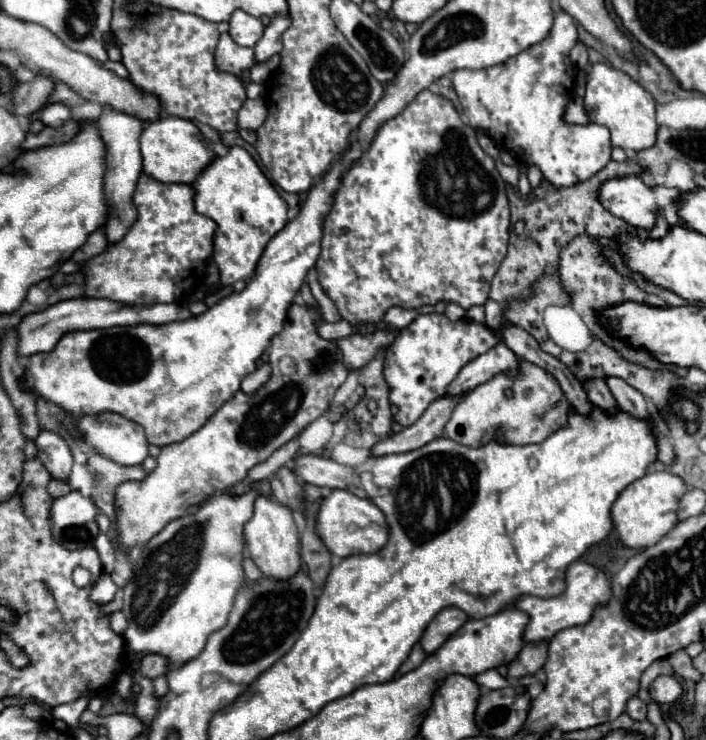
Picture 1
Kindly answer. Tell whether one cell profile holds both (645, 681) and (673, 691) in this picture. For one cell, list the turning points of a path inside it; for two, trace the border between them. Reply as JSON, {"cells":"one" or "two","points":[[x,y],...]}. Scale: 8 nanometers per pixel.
{"cells":"two","points":[[649,689],[650,685],[652,685],[656,677],[659,677],[660,675],[675,675]]}

